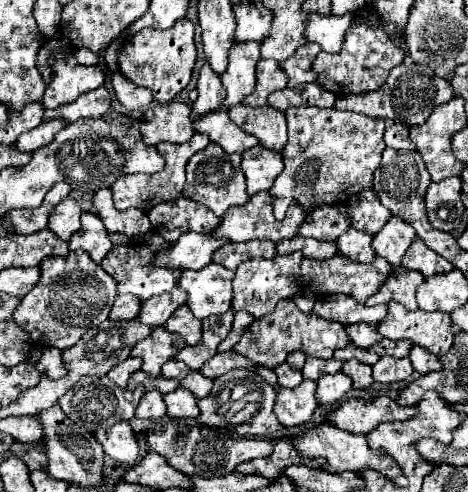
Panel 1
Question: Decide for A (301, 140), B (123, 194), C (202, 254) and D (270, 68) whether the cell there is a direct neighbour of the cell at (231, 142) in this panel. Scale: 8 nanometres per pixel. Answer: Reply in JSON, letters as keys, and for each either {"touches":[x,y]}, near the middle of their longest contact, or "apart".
{"A":"apart","B":{"touches":[205,135]},"C":"apart","D":"apart"}

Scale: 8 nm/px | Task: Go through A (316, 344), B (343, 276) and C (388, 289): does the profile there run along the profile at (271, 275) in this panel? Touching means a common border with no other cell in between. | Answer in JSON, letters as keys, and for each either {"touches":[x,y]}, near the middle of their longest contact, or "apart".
{"A":{"touches":[273,308]},"B":{"touches":[301,274]},"C":"apart"}

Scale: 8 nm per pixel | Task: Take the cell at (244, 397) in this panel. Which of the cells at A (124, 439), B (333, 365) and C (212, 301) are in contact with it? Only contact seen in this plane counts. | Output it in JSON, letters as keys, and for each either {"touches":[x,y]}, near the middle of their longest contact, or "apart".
{"A":"apart","B":"apart","C":"apart"}

